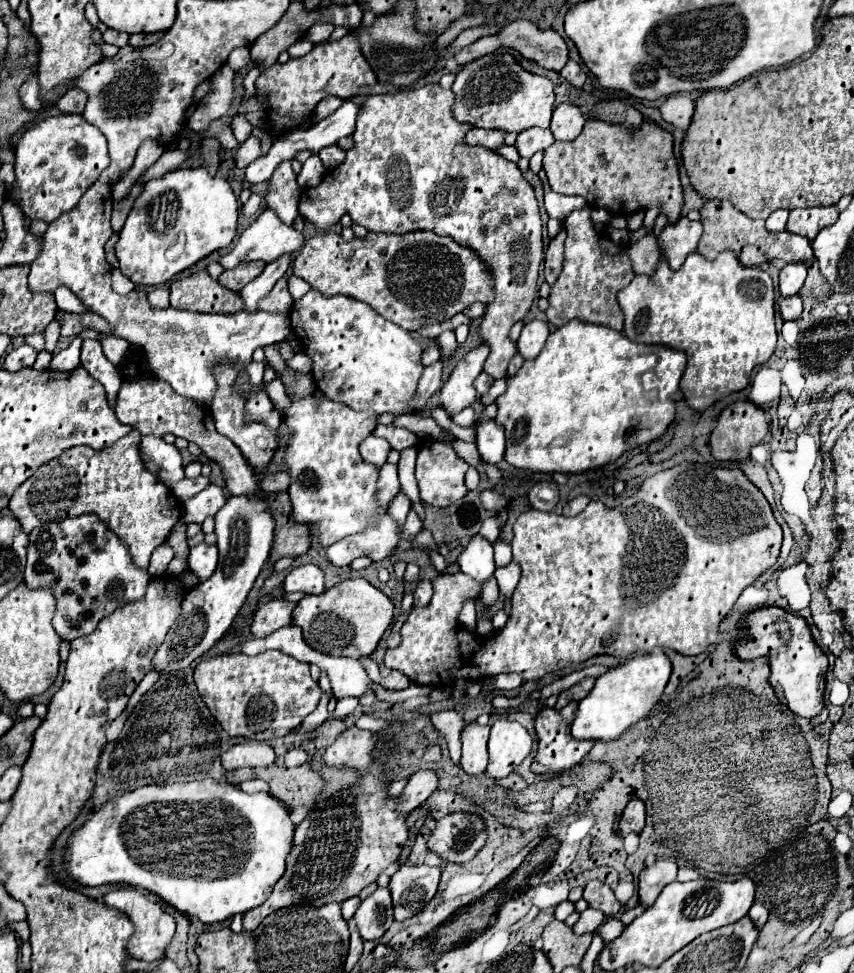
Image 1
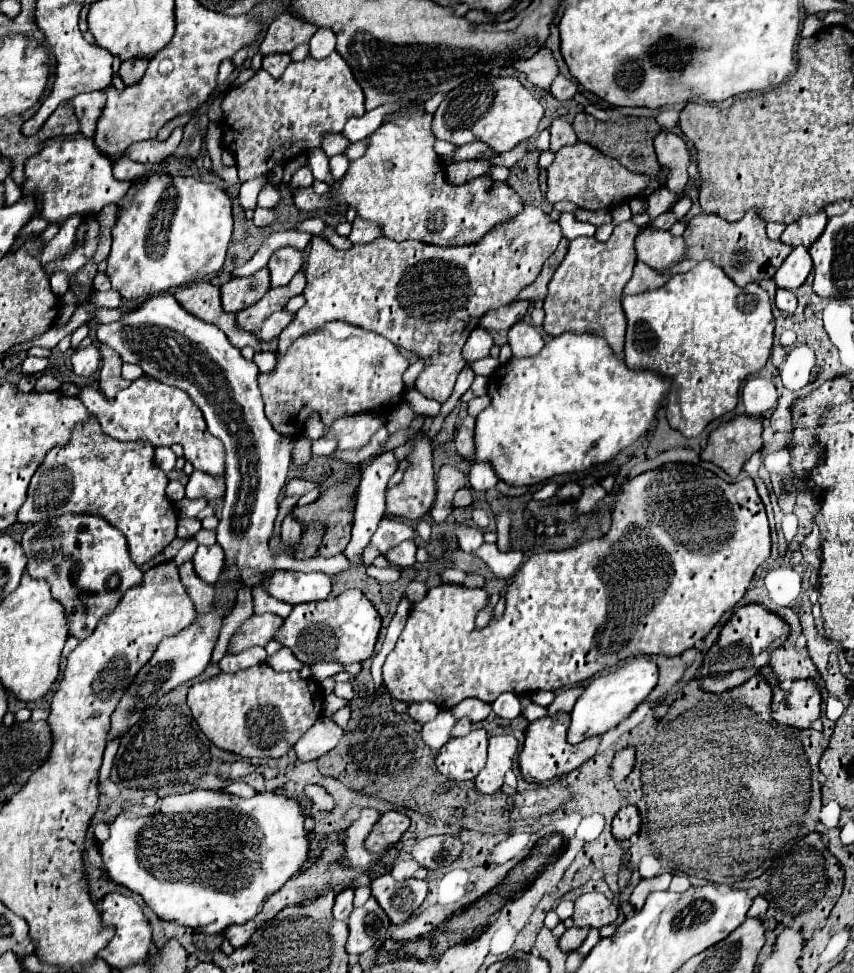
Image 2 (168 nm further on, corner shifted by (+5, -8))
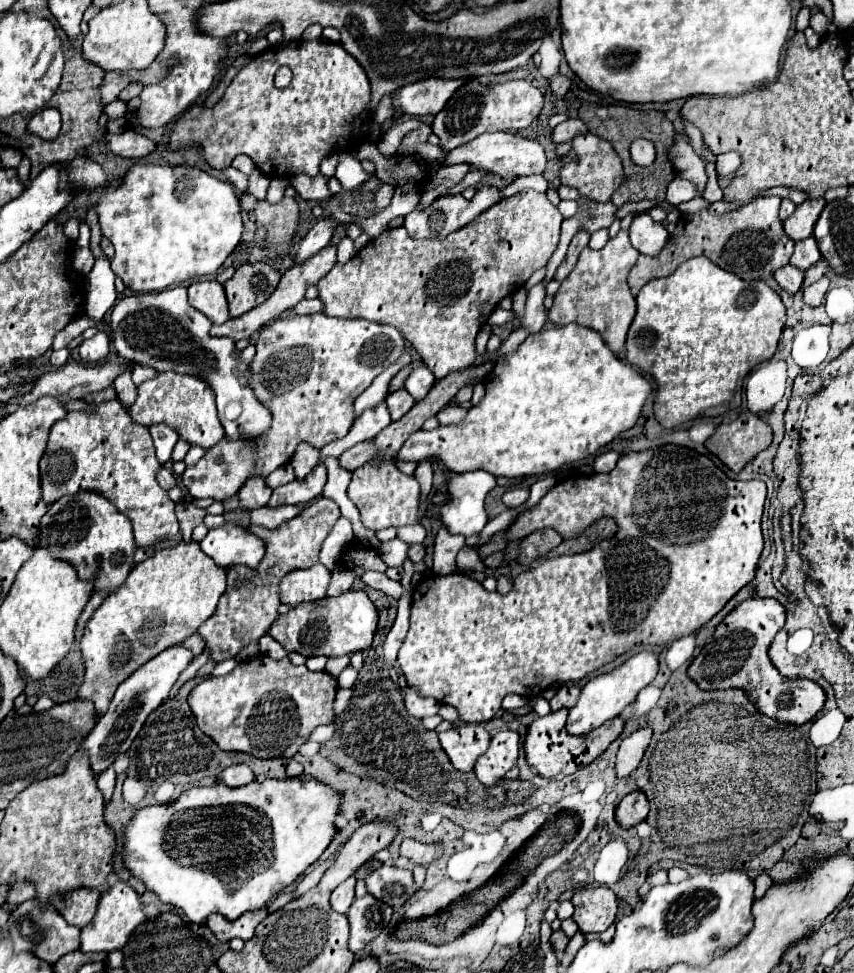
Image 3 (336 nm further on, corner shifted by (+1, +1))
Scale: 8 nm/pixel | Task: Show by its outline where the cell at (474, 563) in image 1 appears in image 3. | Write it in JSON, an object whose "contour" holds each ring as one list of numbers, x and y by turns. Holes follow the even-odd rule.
{"contour":[[473,470,451,478,451,502,441,508,441,522,449,528,449,532,465,537,479,534,489,520,485,512,485,496,495,486,495,476,485,470]]}

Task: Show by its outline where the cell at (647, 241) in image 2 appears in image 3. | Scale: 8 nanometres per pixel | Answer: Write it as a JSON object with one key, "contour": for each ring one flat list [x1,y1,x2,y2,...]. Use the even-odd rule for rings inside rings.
{"contour":[[639,214,635,216,635,220,631,222,631,228,629,228,629,238,631,238,631,244,641,252,641,254,647,254,647,256,657,256,663,246,667,244,667,230,661,222,655,222,651,216,647,214]]}

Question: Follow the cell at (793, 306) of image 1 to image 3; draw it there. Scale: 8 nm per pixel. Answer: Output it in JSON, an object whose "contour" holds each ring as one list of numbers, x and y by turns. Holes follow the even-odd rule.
{"contour":[[783,266,775,272,775,280,777,284,787,290,789,294,795,294,801,290,801,284,803,284,803,272,797,270,795,266]]}

